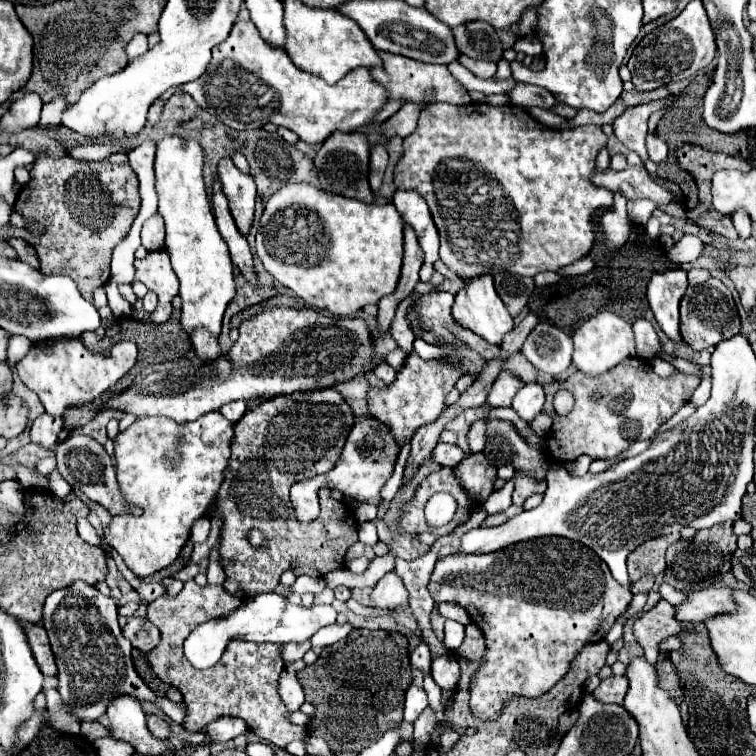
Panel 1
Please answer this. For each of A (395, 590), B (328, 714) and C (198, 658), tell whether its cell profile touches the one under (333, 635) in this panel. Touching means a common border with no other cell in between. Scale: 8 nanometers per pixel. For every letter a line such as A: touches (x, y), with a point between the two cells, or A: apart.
A: apart
B: touches (337, 641)
C: touches (322, 627)

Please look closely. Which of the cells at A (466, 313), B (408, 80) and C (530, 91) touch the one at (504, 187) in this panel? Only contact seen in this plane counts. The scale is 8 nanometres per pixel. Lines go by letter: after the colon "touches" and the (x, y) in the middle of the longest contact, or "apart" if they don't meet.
A: touches (479, 276)
B: touches (448, 103)
C: touches (518, 105)

